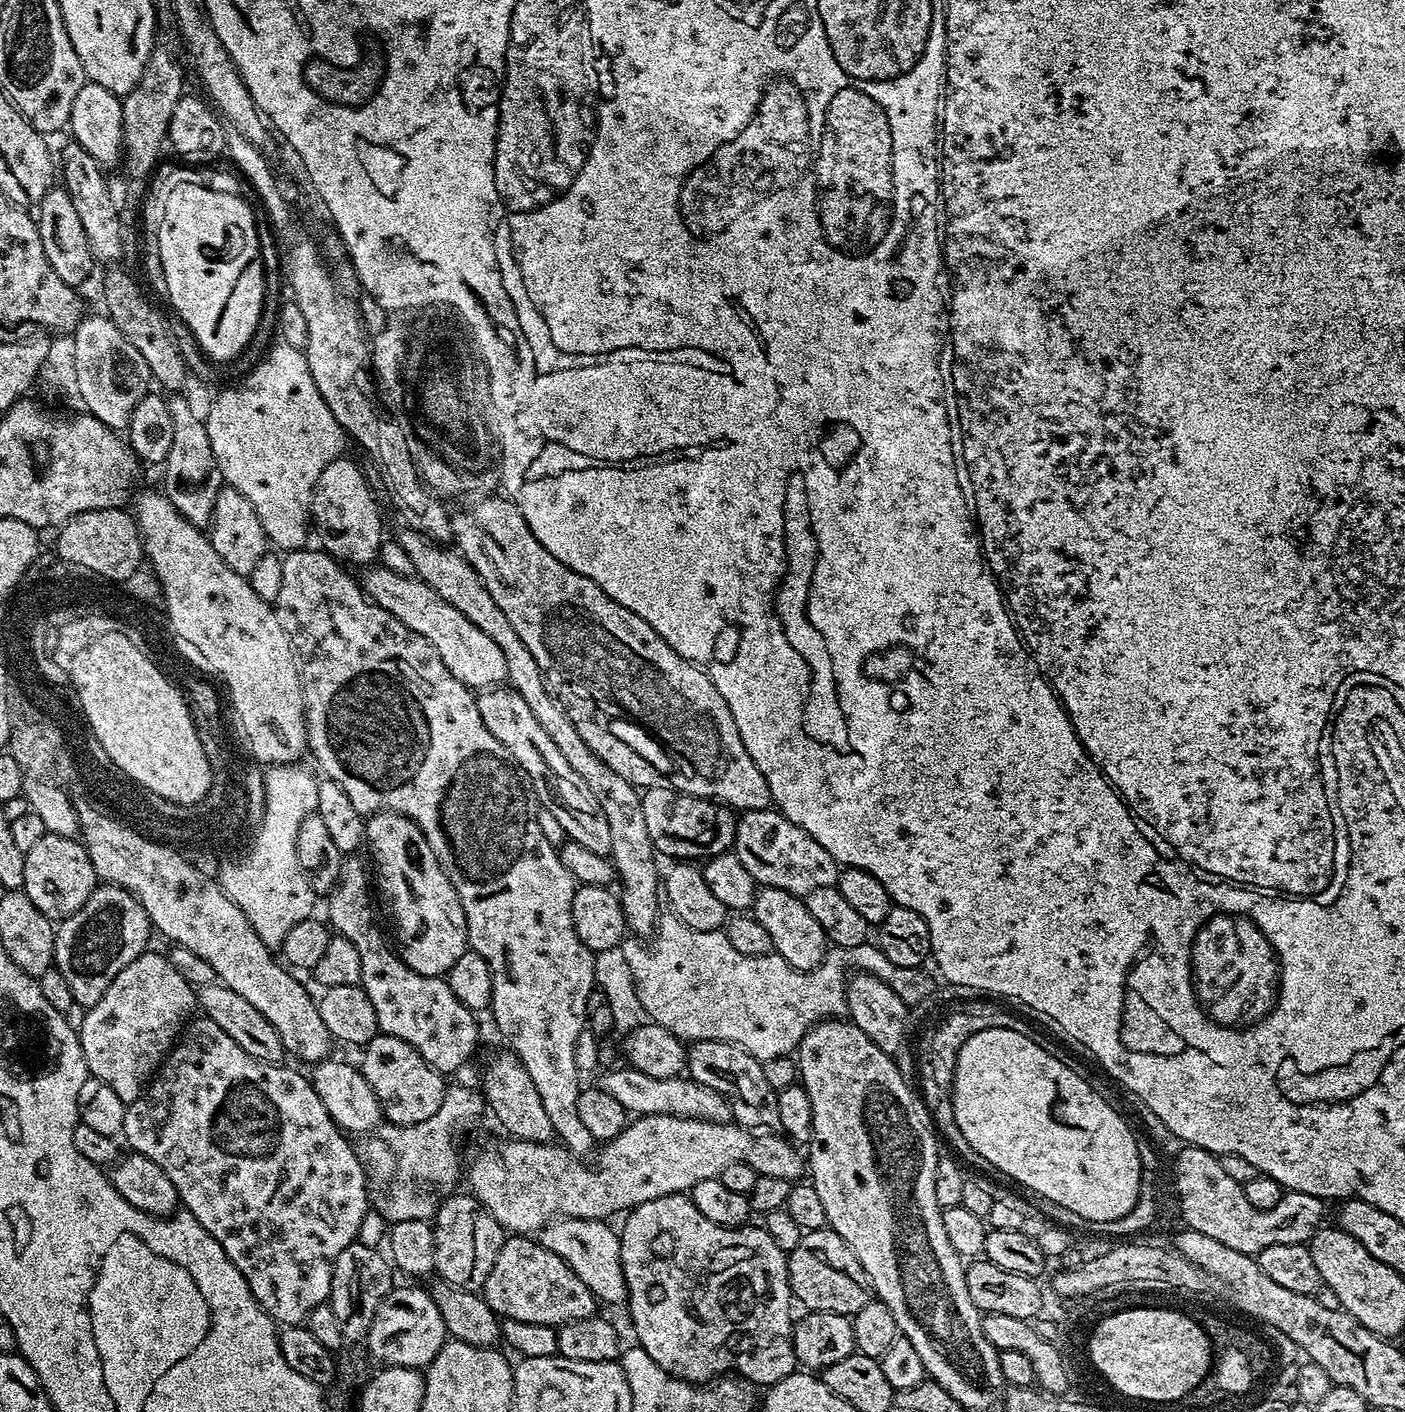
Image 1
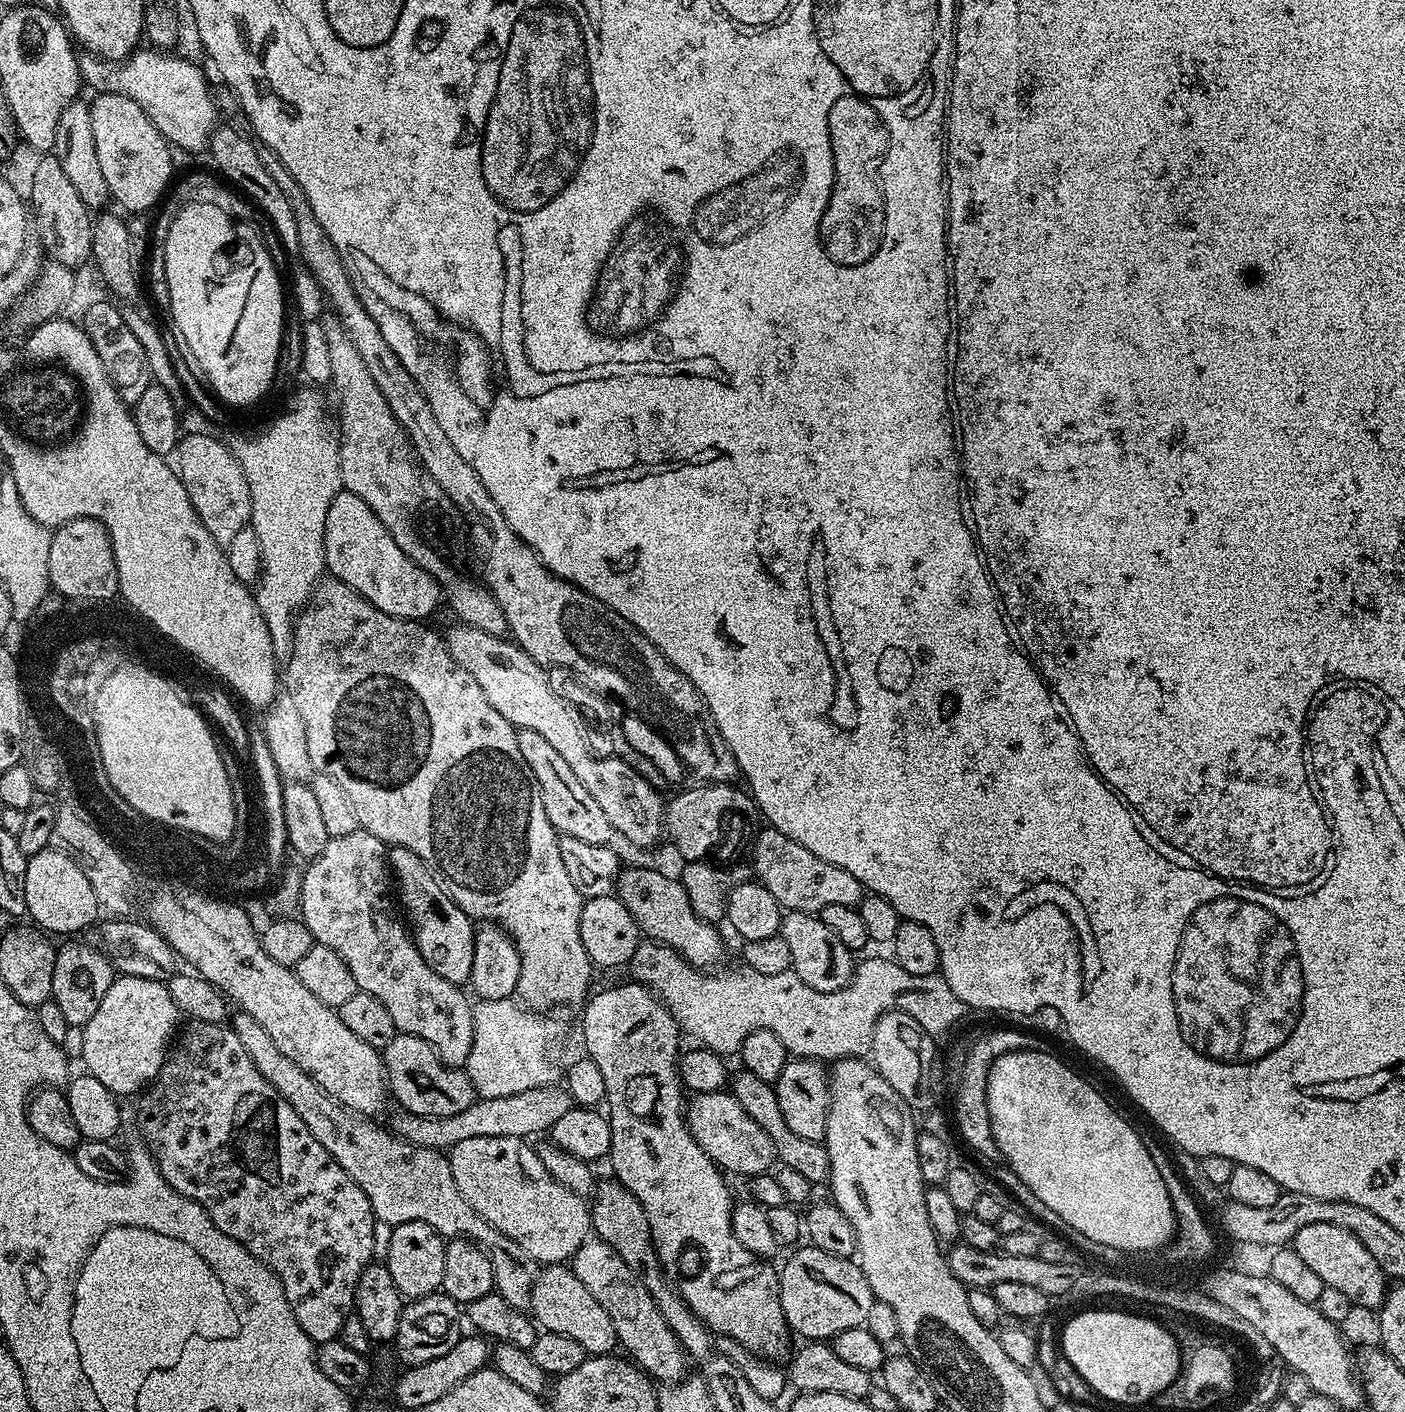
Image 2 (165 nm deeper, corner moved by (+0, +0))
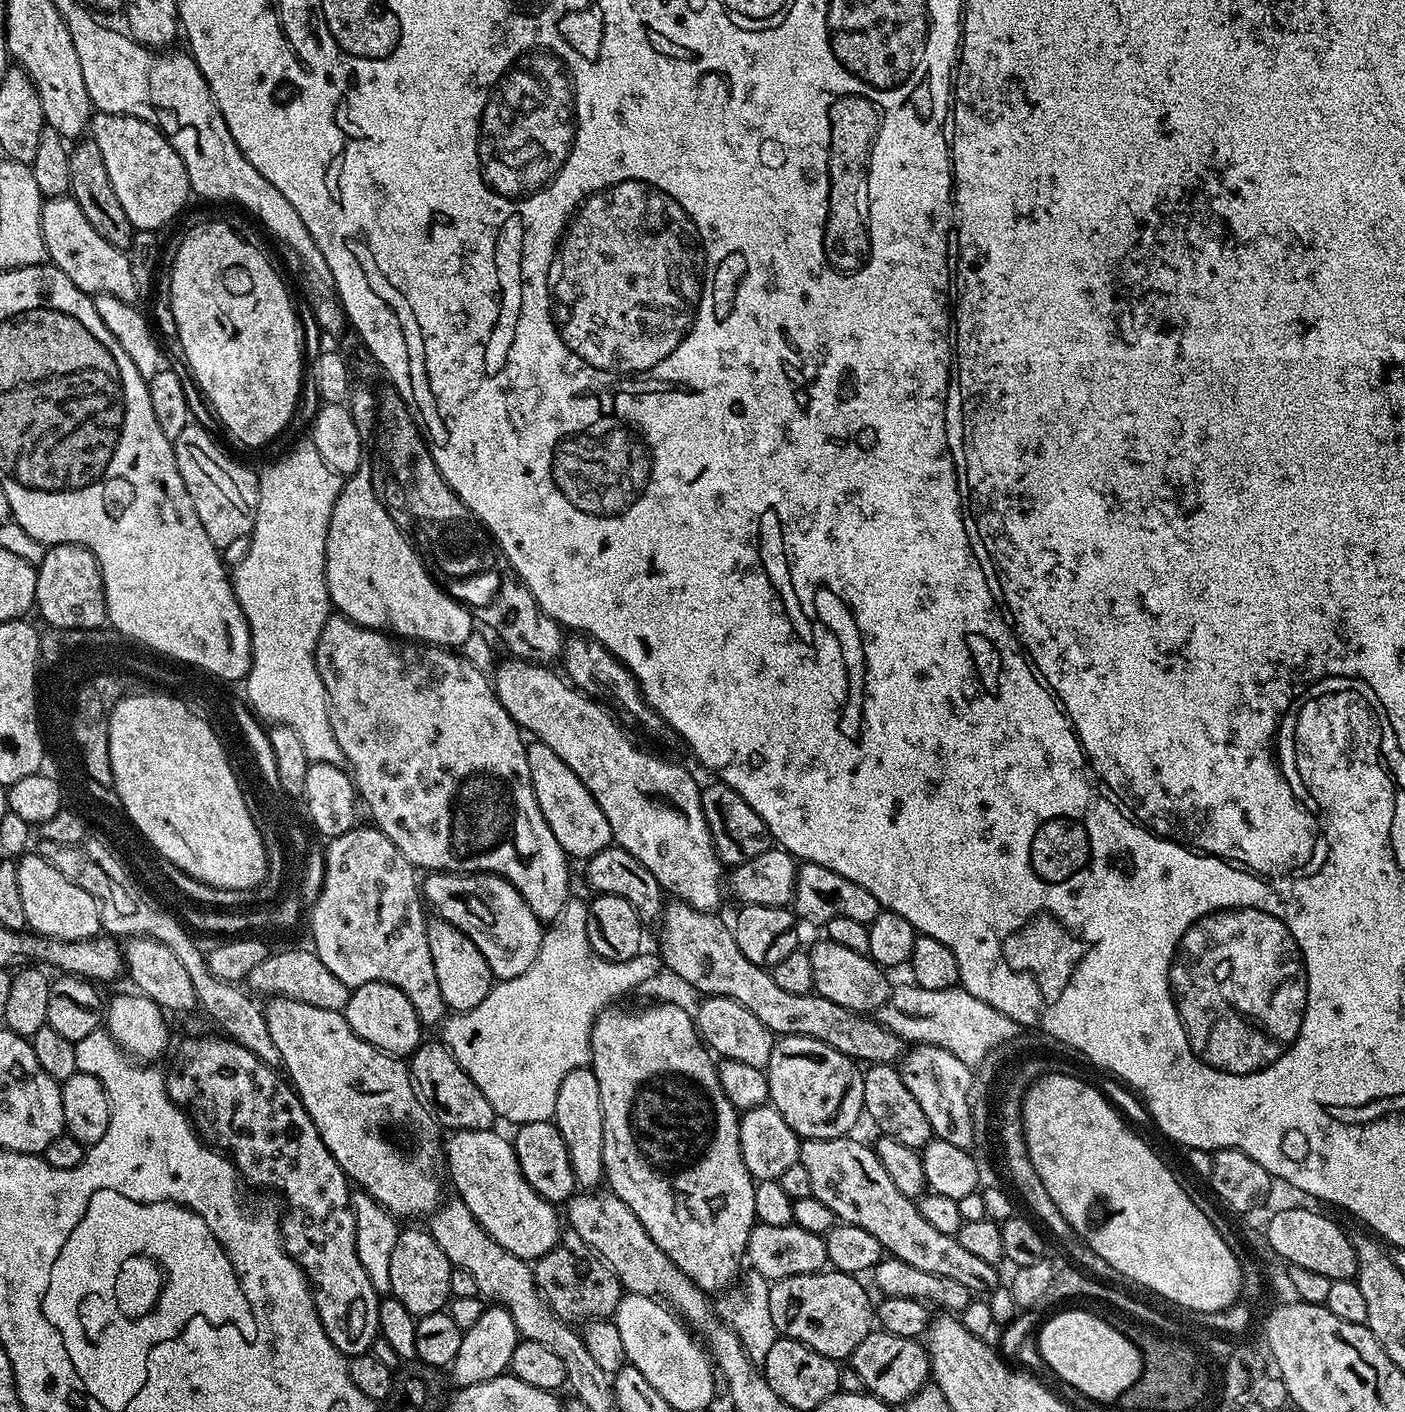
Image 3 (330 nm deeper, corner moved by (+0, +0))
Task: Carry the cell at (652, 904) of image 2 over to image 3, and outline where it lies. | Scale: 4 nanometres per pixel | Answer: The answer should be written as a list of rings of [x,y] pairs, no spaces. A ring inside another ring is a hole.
[[[669,903],[662,913],[662,923],[659,925],[658,931],[660,931],[658,952],[662,957],[663,967],[667,971],[669,968],[678,979],[685,980],[690,987],[704,992],[700,994],[705,997],[725,996],[746,1006],[746,1010],[750,1010],[750,1014],[754,1014],[754,1018],[758,1018],[758,1022],[762,1022],[762,1026],[766,1026],[777,1037],[809,1036],[818,1042],[826,1042],[826,1046],[851,1056],[857,1062],[865,1060],[863,1063],[868,1066],[874,1064],[895,1065],[906,1051],[905,1041],[871,1015],[851,1012],[846,1010],[846,1006],[838,1006],[838,1002],[830,1002],[830,998],[822,998],[812,992],[795,996],[787,990],[780,989],[778,982],[774,982],[769,969],[759,968],[754,962],[750,962],[750,958],[746,958],[746,954],[742,954],[742,950],[738,950],[738,942],[731,927],[727,923],[724,925],[712,912],[703,912],[689,904]]]

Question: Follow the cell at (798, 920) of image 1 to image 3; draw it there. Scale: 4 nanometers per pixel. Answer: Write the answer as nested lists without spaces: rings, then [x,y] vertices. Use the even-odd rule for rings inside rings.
[[[821,938],[813,948],[807,949],[810,966],[814,966],[814,992],[822,998],[830,998],[830,1002],[838,1002],[838,1006],[846,1006],[846,1010],[861,1014],[872,1014],[881,1008],[891,996],[893,985],[888,984],[889,973],[872,961],[872,957],[863,956],[846,946],[838,946],[838,942]]]

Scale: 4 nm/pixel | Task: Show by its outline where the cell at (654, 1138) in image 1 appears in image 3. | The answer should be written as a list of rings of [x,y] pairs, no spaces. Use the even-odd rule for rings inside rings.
[[[456,1130],[446,1140],[446,1172],[450,1184],[456,1187],[455,1195],[470,1206],[470,1214],[488,1231],[488,1236],[498,1242],[510,1254],[529,1262],[536,1262],[560,1243],[562,1233],[562,1216],[549,1200],[544,1200],[526,1182],[518,1166],[516,1150],[511,1139],[499,1136],[496,1130]]]

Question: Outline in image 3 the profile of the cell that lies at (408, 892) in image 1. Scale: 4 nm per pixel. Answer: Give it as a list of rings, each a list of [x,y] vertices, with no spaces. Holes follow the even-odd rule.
[[[432,918],[428,923],[428,941],[430,942],[430,958],[434,958],[434,974],[438,978],[438,987],[442,990],[442,998],[453,1013],[474,1010],[486,994],[490,994],[494,977],[482,950],[462,934],[452,923],[443,918]]]

